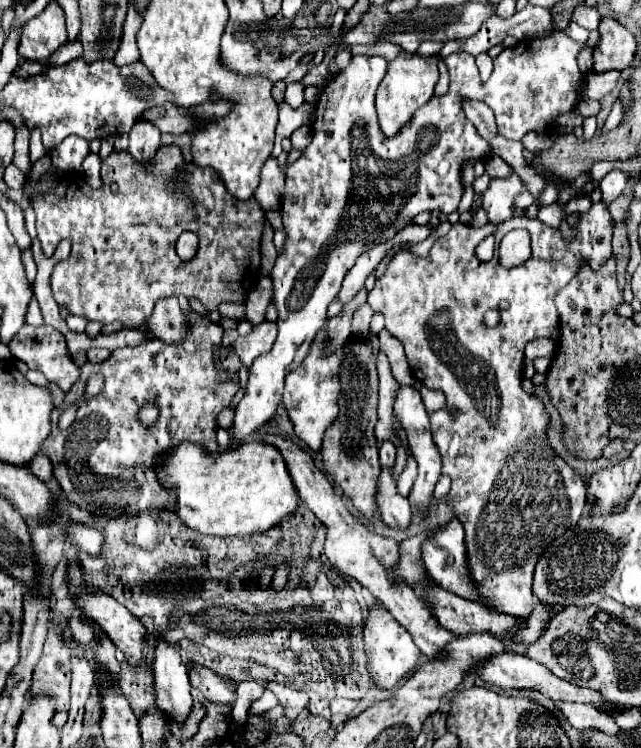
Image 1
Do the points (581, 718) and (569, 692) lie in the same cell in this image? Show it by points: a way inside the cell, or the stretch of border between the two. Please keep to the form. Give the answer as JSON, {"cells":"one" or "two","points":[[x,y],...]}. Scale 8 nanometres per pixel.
{"cells":"two","points":[[556,704],[560,702],[582,703],[585,705],[594,706],[594,708],[603,711],[605,715],[610,715],[611,717],[613,717]]}

